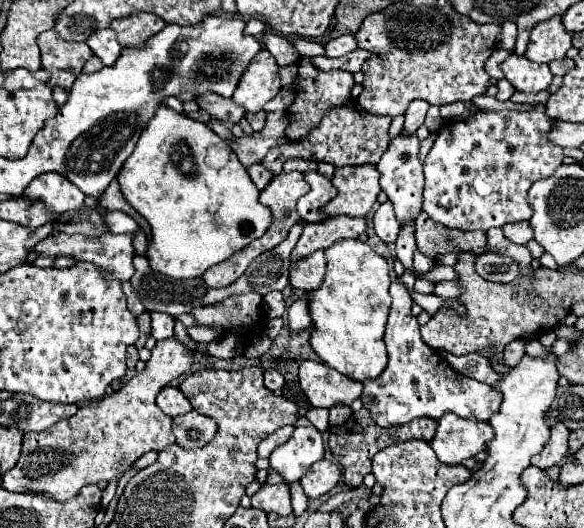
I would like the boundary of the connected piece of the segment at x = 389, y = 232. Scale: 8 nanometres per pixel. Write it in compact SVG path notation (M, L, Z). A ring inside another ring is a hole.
M388 201L382 203L378 207L378 211L374 213L374 231L384 243L394 243L396 241L396 237L400 233L400 225L396 223L392 203L388 203Z

